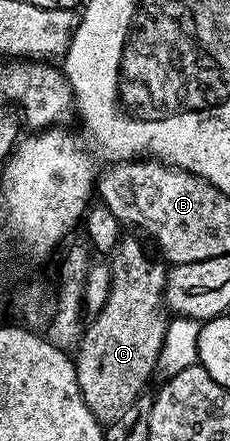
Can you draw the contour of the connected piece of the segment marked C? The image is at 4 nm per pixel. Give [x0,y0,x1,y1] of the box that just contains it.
[74,238,168,425]

